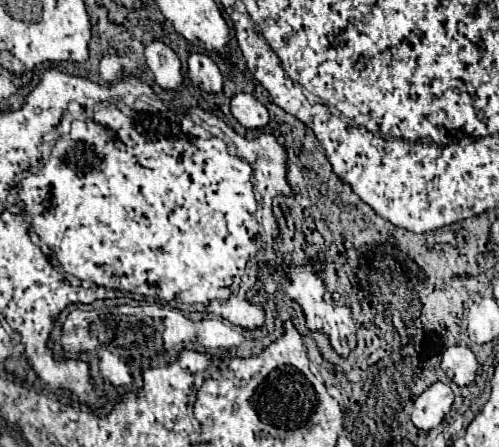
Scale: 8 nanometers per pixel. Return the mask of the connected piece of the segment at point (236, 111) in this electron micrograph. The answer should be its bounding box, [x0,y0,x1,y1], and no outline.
[231,93,269,129]

